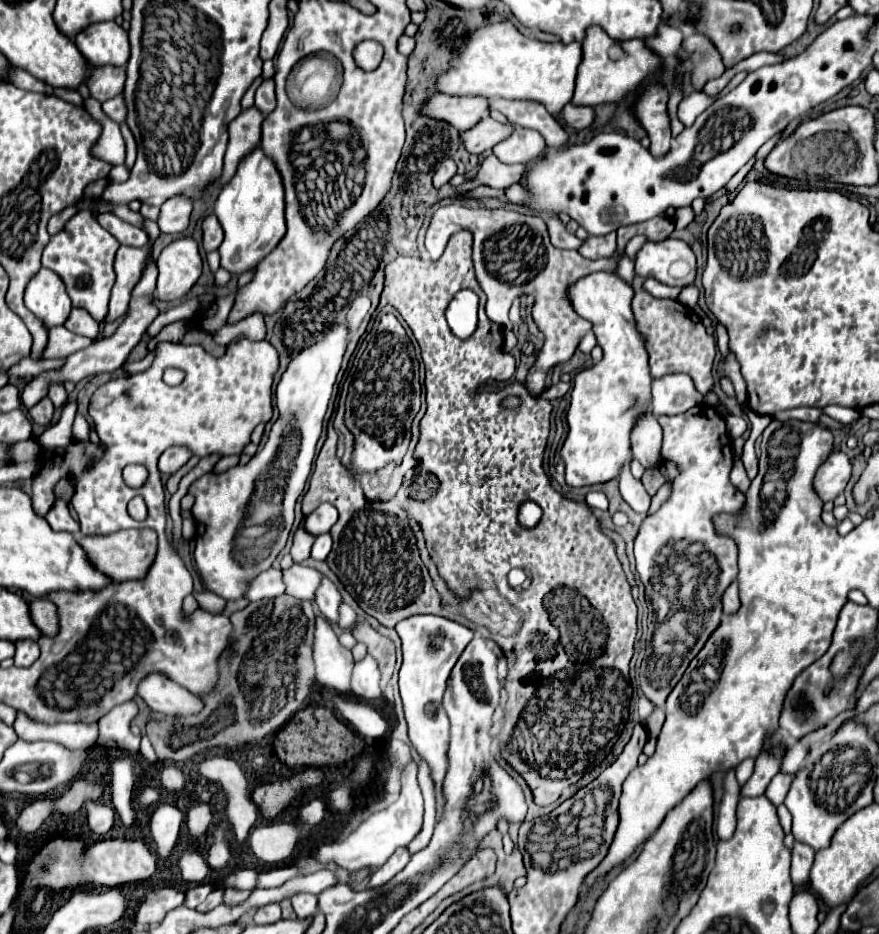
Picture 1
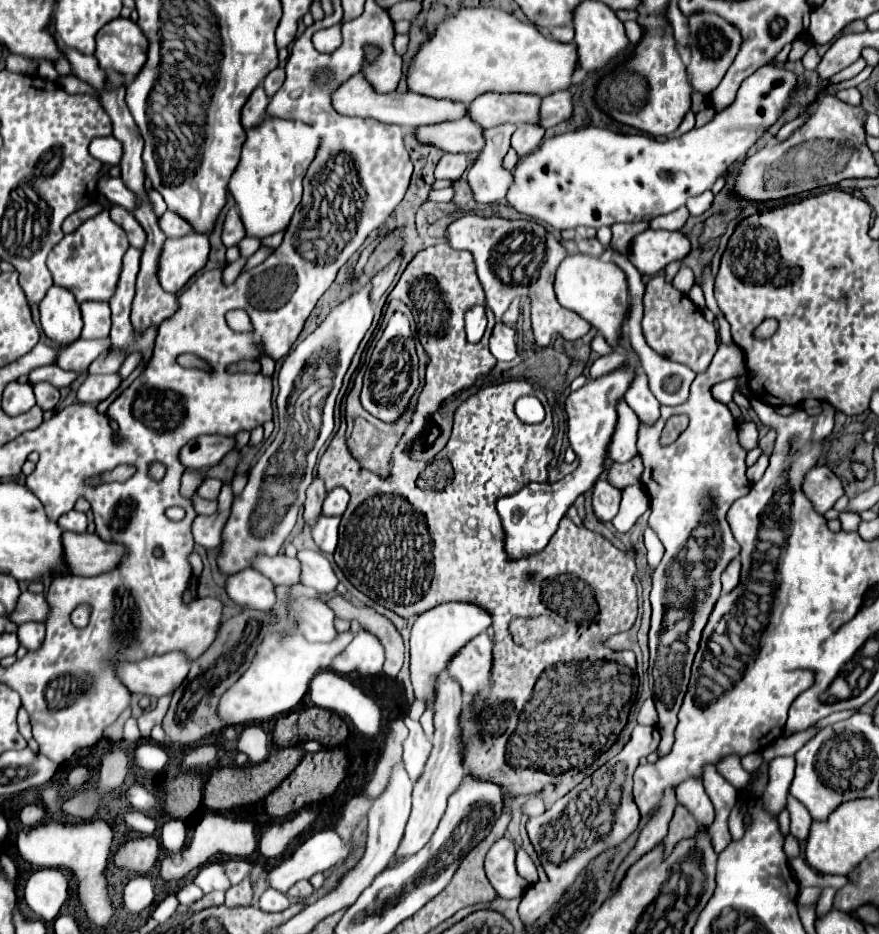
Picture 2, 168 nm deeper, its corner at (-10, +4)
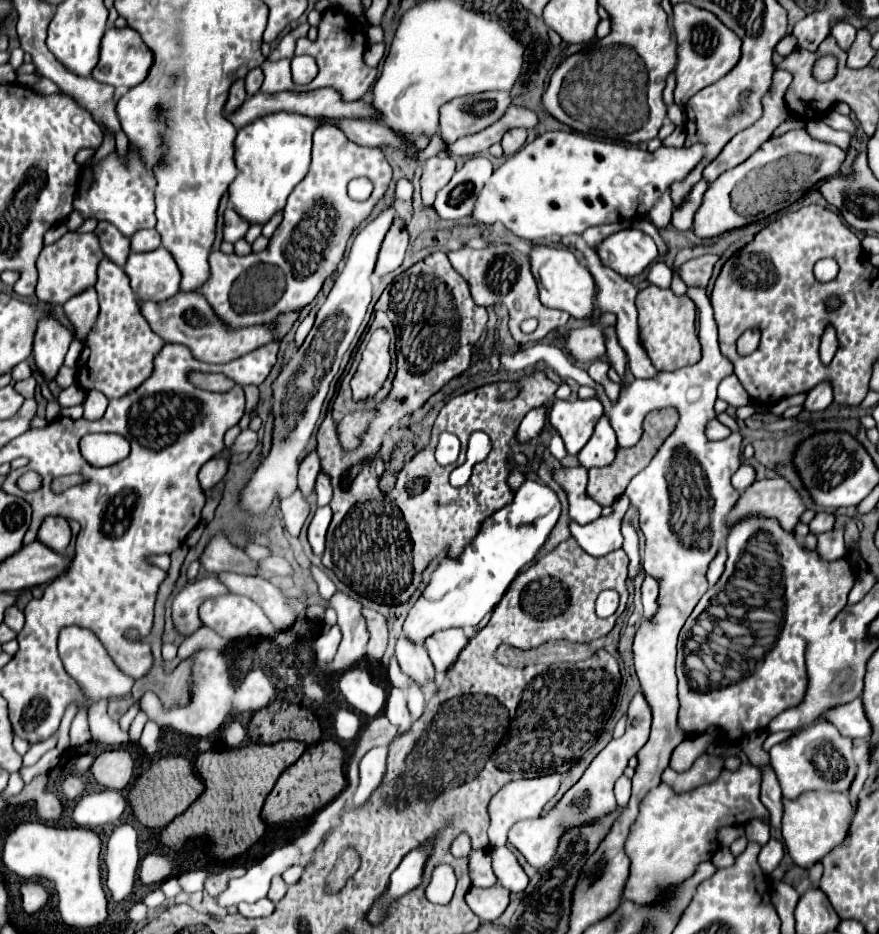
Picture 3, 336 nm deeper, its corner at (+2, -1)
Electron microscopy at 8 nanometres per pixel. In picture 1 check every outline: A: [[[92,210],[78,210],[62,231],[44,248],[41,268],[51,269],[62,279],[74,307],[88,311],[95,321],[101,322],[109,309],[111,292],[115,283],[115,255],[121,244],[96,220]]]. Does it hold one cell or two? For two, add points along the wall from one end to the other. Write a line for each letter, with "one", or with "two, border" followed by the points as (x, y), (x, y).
A: one

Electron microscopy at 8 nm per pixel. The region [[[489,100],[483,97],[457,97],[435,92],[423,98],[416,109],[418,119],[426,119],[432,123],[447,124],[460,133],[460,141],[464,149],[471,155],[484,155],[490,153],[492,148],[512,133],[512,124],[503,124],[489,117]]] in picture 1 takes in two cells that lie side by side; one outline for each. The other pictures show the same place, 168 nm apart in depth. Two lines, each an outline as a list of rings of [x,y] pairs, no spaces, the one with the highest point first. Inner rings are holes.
[[[435,92],[423,98],[416,109],[418,119],[426,119],[432,123],[447,124],[449,128],[454,128],[459,132],[465,132],[471,126],[478,124],[482,117],[489,116],[489,100],[483,97],[457,97]]]
[[[482,117],[478,124],[460,133],[460,141],[464,149],[471,155],[490,153],[492,148],[512,133],[512,124],[503,124],[492,117]]]

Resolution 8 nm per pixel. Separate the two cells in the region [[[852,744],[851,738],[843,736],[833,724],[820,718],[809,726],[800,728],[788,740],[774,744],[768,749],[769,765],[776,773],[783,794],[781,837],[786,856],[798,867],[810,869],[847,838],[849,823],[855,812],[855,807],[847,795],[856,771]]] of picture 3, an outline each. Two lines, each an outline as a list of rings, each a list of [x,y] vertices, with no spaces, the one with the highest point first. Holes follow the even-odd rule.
[[[819,719],[809,726],[804,726],[796,731],[788,740],[774,744],[768,749],[769,765],[774,769],[777,780],[782,789],[783,797],[793,799],[807,790],[825,790],[826,792],[840,792],[847,794],[850,785],[855,778],[856,760],[852,754],[853,740],[840,734],[833,724],[824,719]]]
[[[807,790],[793,799],[782,797],[781,837],[786,856],[798,867],[810,869],[847,838],[849,823],[855,812],[847,794],[825,790]]]

